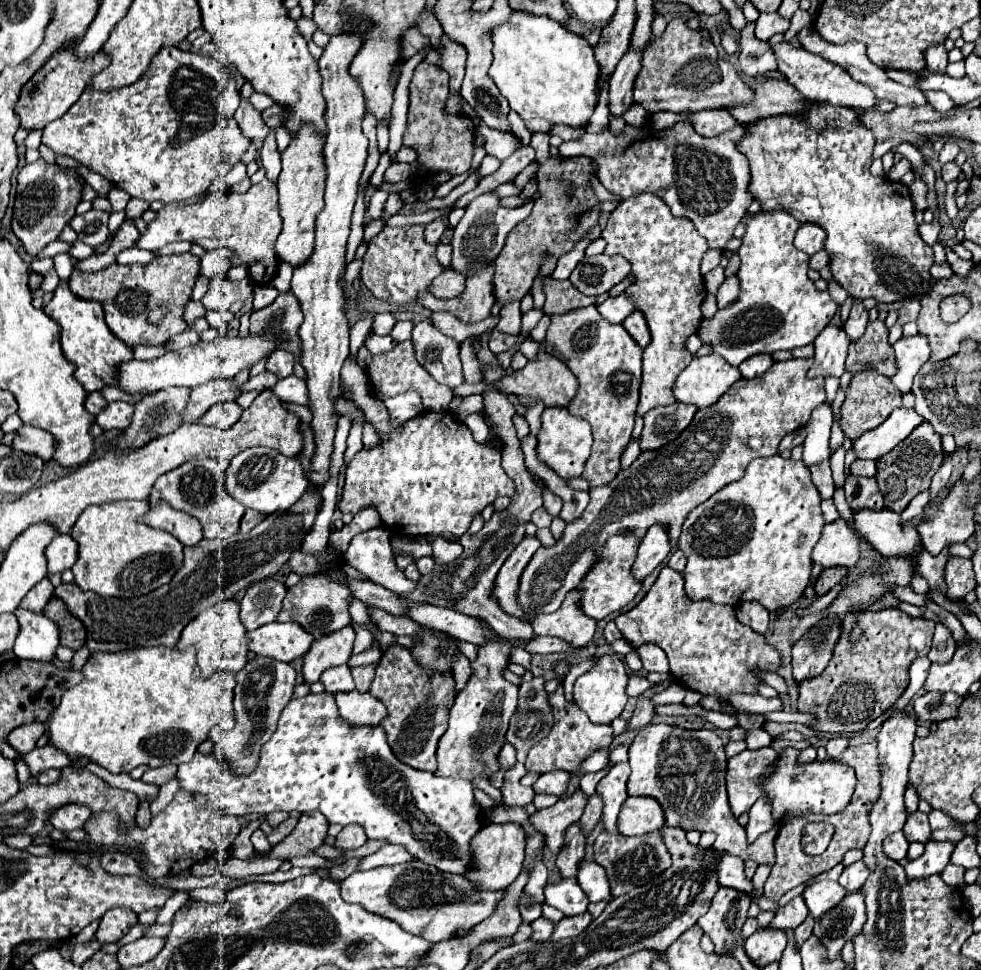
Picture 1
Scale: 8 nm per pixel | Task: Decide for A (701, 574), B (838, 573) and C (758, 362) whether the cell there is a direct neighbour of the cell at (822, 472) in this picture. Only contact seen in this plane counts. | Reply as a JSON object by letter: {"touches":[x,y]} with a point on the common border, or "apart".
{"A":{"touches":[814,484]},"B":"apart","C":"apart"}

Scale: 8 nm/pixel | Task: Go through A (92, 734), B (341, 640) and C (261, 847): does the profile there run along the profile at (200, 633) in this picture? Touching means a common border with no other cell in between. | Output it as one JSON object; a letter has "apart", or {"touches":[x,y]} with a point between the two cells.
{"A":{"touches":[195,658]},"B":"apart","C":"apart"}

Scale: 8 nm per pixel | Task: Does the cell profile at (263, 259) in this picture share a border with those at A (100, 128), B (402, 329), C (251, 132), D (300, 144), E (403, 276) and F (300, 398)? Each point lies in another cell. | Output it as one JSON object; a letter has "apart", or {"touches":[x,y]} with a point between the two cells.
{"A":{"touches":[172,202]},"B":"apart","C":"apart","D":{"touches":[281,220]},"E":"apart","F":"apart"}

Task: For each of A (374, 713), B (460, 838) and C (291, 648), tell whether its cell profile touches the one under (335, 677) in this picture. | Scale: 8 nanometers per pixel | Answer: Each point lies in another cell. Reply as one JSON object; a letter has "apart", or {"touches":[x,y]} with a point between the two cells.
{"A":{"touches":[344,693]},"B":{"touches":[329,693]},"C":"apart"}

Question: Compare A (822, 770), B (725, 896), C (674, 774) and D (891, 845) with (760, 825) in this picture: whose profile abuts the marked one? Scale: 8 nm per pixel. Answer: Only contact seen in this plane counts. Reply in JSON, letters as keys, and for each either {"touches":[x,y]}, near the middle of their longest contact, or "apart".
{"A":{"touches":[771,806]},"B":"apart","C":{"touches":[758,836]},"D":"apart"}

